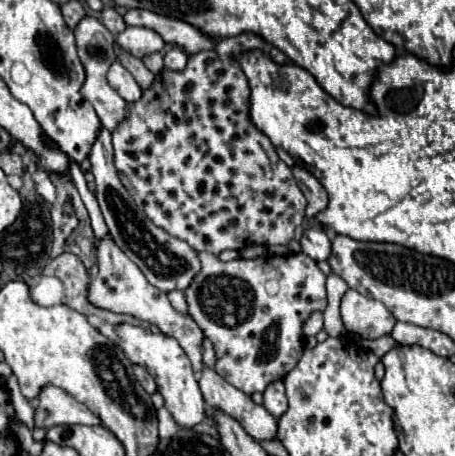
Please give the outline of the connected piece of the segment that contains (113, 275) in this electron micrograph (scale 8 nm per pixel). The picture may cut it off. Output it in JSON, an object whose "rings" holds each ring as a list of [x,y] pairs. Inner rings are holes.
{"rings":[[[105,237],[99,241],[97,265],[99,265],[99,273],[95,279],[91,279],[89,289],[87,289],[89,303],[93,303],[95,307],[101,307],[101,309],[109,309],[113,313],[133,315],[133,317],[157,327],[161,333],[173,337],[181,345],[181,349],[187,353],[191,365],[193,365],[193,371],[195,373],[201,371],[203,369],[203,339],[205,339],[205,335],[201,333],[199,325],[189,315],[175,311],[167,299],[167,293],[149,285],[145,275],[141,273],[141,269],[125,257],[125,253],[115,245],[115,241],[111,237]]]}

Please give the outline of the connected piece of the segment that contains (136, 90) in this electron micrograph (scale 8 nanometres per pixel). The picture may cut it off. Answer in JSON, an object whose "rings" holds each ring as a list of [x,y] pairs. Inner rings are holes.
{"rings":[[[117,61],[109,67],[107,81],[127,103],[137,103],[143,95],[143,89],[137,85],[137,81],[133,81],[133,75]]]}

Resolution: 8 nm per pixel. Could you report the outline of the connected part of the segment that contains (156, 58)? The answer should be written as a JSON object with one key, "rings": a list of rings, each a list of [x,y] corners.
{"rings":[[[151,53],[149,57],[145,57],[143,59],[143,63],[145,63],[145,67],[151,71],[151,73],[161,73],[161,69],[163,69],[163,57],[161,57],[161,53]]]}

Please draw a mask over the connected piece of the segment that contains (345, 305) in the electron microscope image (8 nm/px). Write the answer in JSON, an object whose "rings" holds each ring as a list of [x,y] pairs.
{"rings":[[[347,289],[341,299],[341,319],[349,333],[363,339],[379,339],[389,335],[395,327],[395,317],[383,303],[355,289]]]}

